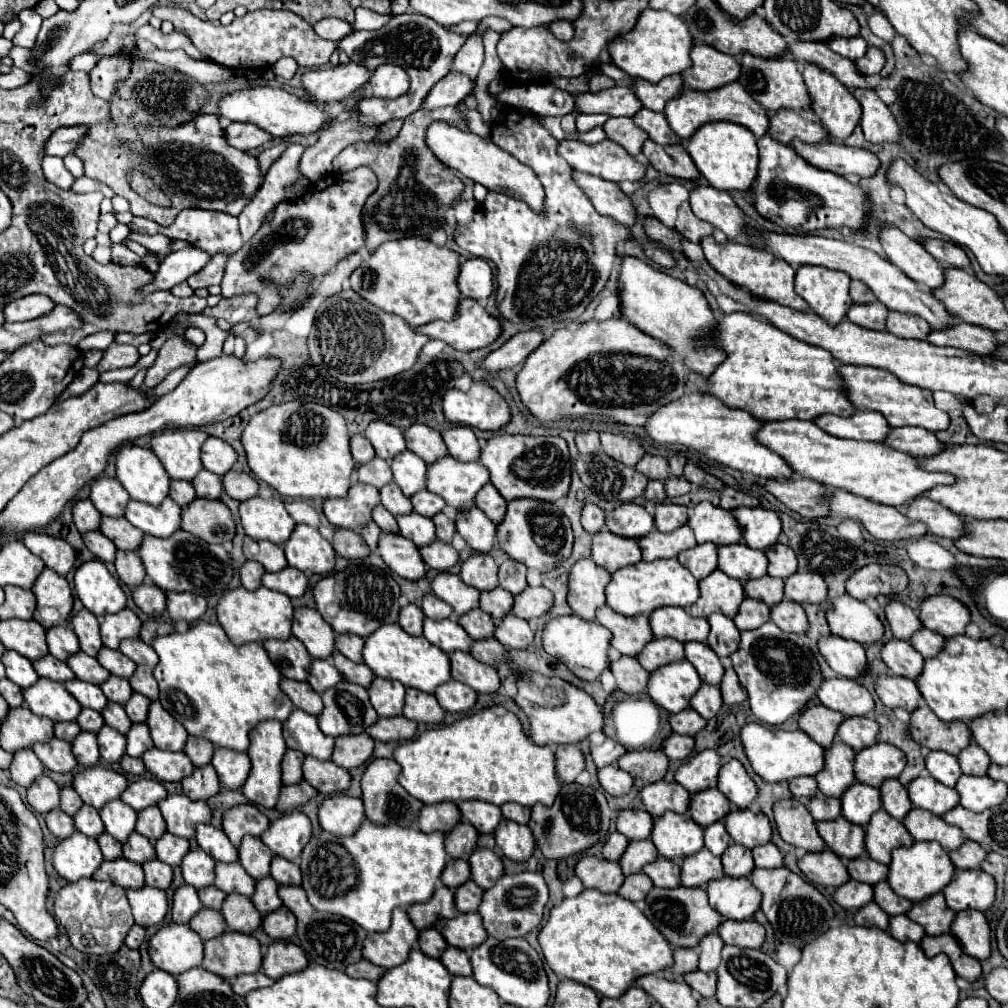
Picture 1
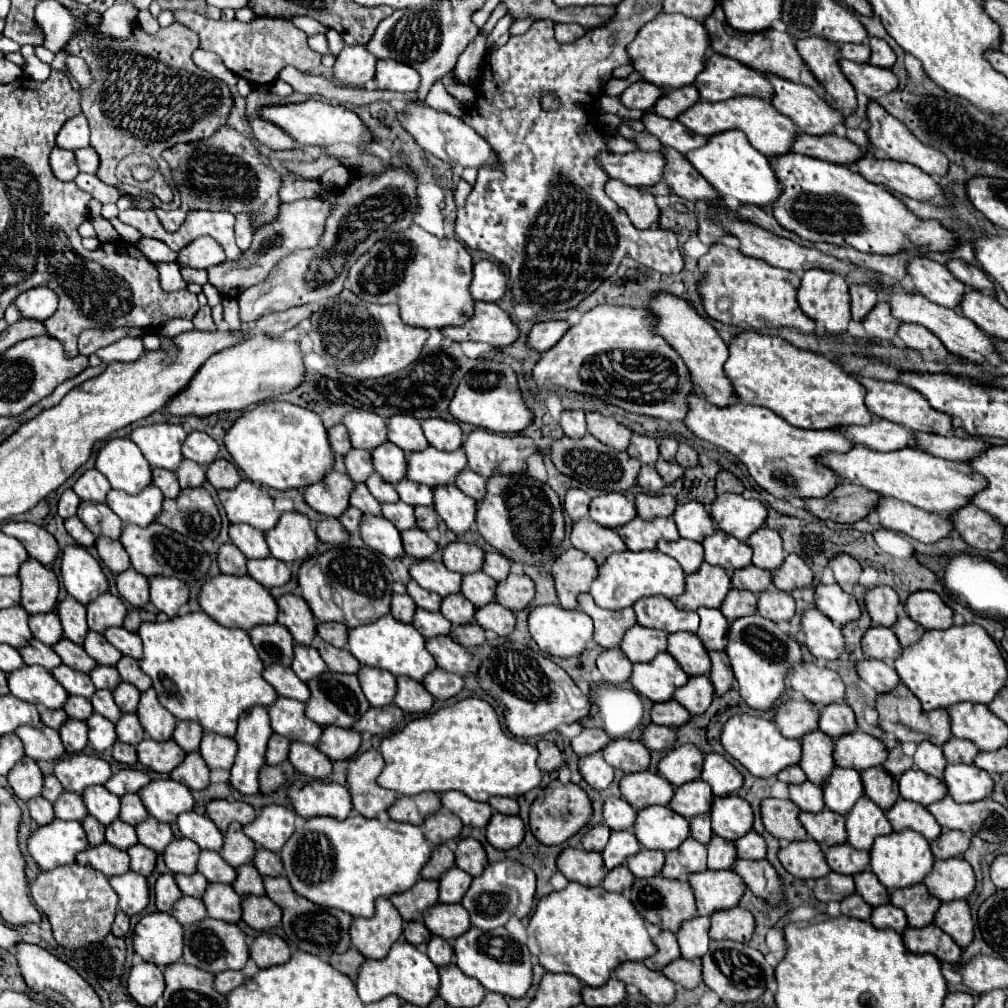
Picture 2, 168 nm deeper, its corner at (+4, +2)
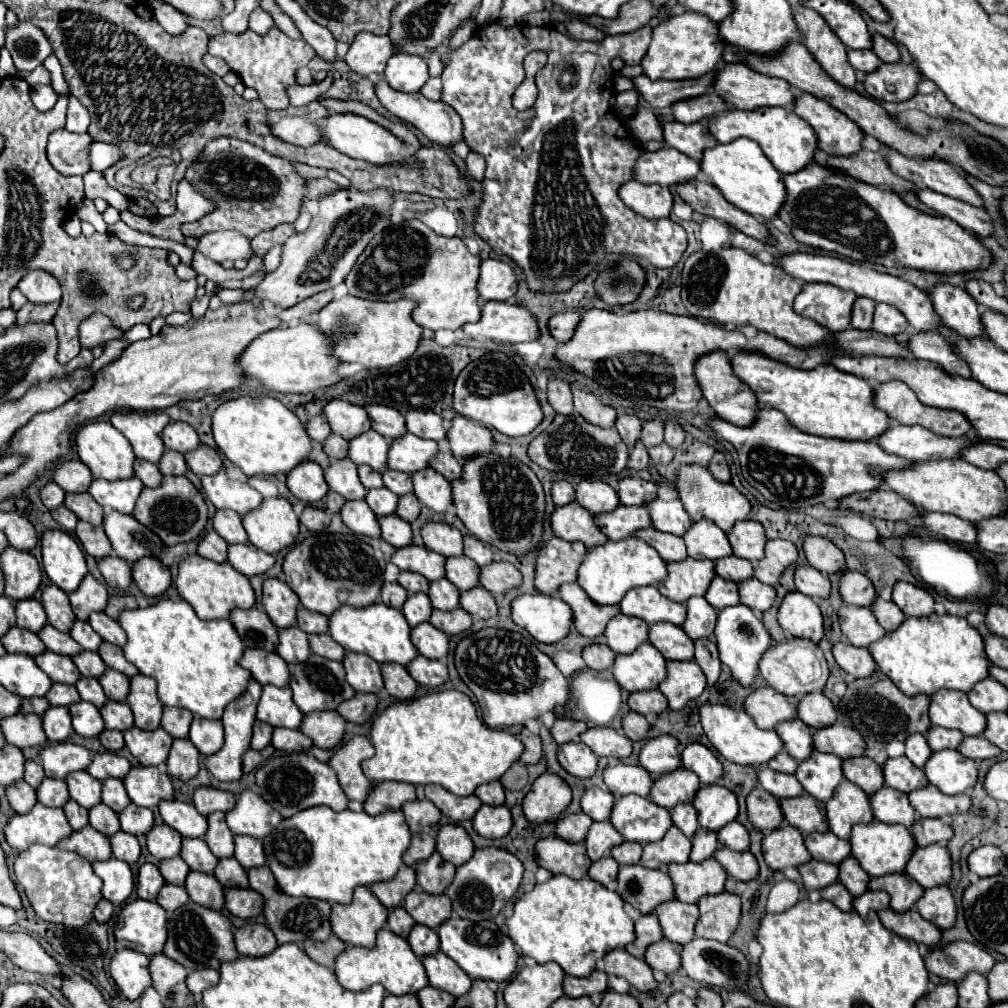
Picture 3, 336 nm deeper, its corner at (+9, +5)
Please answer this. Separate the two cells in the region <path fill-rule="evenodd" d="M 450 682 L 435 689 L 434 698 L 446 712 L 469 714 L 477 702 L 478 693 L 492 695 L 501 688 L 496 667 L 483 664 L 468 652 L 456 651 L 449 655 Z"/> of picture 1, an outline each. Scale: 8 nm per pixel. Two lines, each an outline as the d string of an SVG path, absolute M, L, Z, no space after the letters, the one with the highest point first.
M456 651L449 655L452 679L467 684L479 694L492 695L501 688L496 667L483 664L468 652Z
M450 680L435 689L434 698L446 712L469 714L477 702L478 693L457 680Z

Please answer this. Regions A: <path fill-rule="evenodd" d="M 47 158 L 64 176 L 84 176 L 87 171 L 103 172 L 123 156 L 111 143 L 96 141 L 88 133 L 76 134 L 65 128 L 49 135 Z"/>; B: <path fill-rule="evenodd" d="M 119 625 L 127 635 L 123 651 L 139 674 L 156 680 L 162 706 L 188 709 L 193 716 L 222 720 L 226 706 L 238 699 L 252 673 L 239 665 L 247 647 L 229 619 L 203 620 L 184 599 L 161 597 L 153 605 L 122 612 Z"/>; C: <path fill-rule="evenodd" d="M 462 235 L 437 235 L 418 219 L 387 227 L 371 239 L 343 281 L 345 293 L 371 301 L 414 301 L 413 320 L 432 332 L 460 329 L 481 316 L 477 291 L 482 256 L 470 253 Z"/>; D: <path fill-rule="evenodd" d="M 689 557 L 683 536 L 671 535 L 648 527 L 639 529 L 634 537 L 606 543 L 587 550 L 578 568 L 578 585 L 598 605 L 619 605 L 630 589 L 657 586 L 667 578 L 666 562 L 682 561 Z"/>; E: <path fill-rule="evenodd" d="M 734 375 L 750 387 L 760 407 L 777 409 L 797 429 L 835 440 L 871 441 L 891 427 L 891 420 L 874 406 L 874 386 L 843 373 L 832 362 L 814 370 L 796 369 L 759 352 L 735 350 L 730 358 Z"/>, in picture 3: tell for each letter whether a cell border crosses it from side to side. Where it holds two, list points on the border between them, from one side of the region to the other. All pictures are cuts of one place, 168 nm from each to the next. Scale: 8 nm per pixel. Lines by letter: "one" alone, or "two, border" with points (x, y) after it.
A: two, border (93, 143), (88, 147), (88, 162), (91, 169)
B: one
C: one
D: two, border (635, 536), (649, 544), (665, 562)
E: one

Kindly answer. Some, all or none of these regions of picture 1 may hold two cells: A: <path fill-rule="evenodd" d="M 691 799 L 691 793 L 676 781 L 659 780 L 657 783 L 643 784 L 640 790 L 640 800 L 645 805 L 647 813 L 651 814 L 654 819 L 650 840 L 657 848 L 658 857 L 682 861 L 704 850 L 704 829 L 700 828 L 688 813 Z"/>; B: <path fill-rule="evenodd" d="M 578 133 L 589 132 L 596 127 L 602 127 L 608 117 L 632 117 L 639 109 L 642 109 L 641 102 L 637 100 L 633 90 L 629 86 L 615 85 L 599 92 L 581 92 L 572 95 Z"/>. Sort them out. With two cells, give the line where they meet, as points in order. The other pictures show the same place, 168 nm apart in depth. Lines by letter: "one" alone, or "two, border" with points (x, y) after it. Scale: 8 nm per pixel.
A: two, border (687, 813), (666, 811), (654, 819)
B: two, border (577, 115), (579, 113), (603, 113), (607, 117)

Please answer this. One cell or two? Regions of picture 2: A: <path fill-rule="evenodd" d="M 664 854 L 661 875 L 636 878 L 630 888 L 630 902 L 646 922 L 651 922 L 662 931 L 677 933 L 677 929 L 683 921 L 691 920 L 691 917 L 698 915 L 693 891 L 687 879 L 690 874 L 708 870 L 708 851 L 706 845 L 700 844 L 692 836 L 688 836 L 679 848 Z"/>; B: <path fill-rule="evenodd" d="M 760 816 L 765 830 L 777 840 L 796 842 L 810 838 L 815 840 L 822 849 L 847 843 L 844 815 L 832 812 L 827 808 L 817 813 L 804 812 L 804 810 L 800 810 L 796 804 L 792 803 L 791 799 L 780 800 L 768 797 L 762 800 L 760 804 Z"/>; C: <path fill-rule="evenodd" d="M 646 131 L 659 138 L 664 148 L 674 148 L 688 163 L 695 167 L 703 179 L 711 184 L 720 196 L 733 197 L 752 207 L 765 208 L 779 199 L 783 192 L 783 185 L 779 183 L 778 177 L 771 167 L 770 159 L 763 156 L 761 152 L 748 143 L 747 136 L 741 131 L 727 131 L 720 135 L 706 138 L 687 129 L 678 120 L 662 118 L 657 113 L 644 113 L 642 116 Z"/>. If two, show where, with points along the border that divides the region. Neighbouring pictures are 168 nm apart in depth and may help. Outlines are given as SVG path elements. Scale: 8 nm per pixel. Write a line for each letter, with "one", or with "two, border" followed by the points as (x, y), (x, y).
A: two, border (661, 875), (674, 878), (686, 880)
B: two, border (800, 810), (797, 817), (798, 821), (809, 837)
C: two, border (708, 139), (703, 145), (690, 149), (683, 154)

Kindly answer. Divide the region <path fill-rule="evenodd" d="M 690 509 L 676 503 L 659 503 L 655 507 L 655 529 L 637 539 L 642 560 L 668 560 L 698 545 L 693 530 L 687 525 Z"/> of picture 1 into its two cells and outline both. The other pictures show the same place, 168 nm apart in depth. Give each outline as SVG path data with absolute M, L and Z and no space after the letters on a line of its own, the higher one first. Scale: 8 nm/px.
M659 503L655 507L655 528L659 532L671 533L676 528L687 525L690 509L676 503Z
M688 525L681 526L671 533L652 530L647 536L637 539L642 552L642 560L668 560L677 558L683 551L698 545L693 530Z

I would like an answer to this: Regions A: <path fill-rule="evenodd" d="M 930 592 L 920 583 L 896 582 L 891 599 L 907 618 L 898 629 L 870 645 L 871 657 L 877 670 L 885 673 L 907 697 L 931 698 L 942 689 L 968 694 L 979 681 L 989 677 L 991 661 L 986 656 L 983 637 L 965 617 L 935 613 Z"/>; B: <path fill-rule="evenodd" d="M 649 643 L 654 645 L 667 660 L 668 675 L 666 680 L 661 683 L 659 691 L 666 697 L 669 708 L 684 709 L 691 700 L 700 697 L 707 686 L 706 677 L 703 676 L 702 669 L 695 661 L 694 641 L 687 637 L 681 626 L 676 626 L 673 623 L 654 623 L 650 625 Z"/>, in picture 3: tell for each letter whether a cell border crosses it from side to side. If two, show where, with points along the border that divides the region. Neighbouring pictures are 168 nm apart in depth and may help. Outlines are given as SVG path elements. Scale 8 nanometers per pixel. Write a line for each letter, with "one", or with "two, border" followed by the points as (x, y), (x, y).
A: two, border (934, 613), (932, 612), (927, 616), (909, 616), (907, 618)
B: two, border (694, 660), (672, 659), (667, 661)

